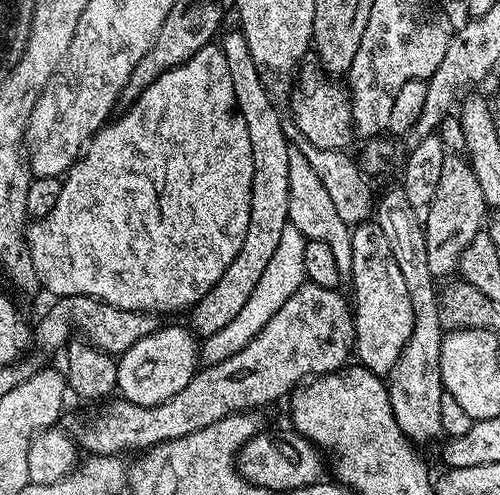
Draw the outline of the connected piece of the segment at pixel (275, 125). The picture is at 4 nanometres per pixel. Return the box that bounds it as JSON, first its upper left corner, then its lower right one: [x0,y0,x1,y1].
[190,32,294,338]

